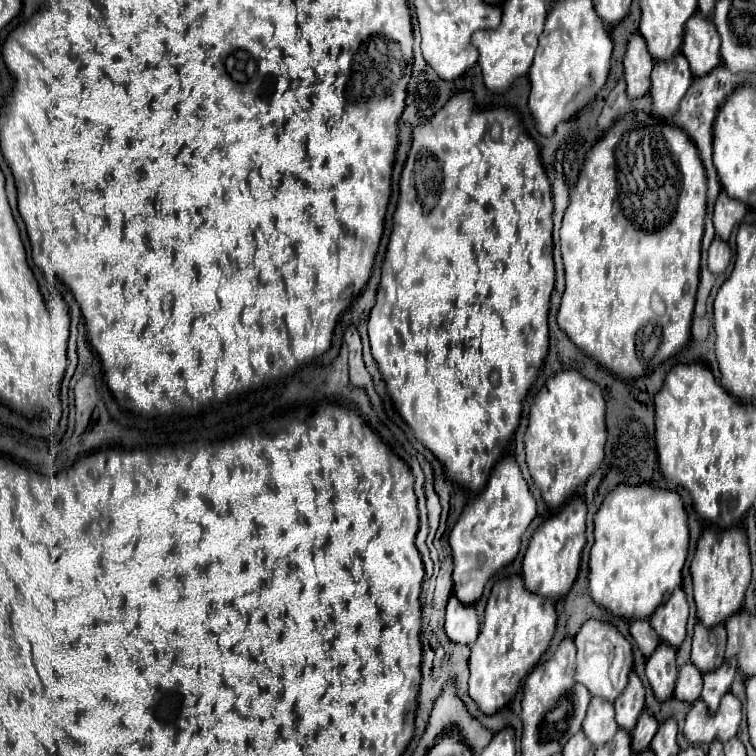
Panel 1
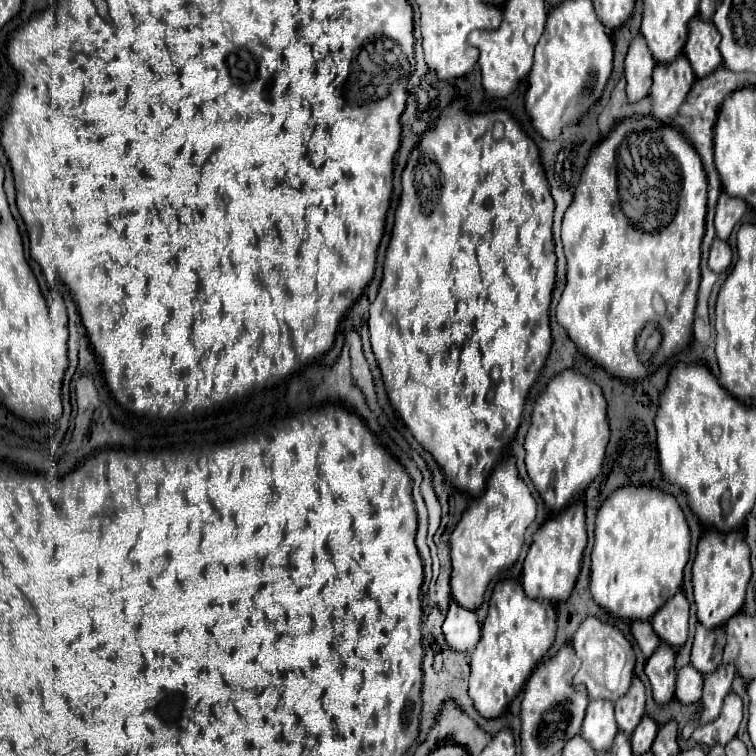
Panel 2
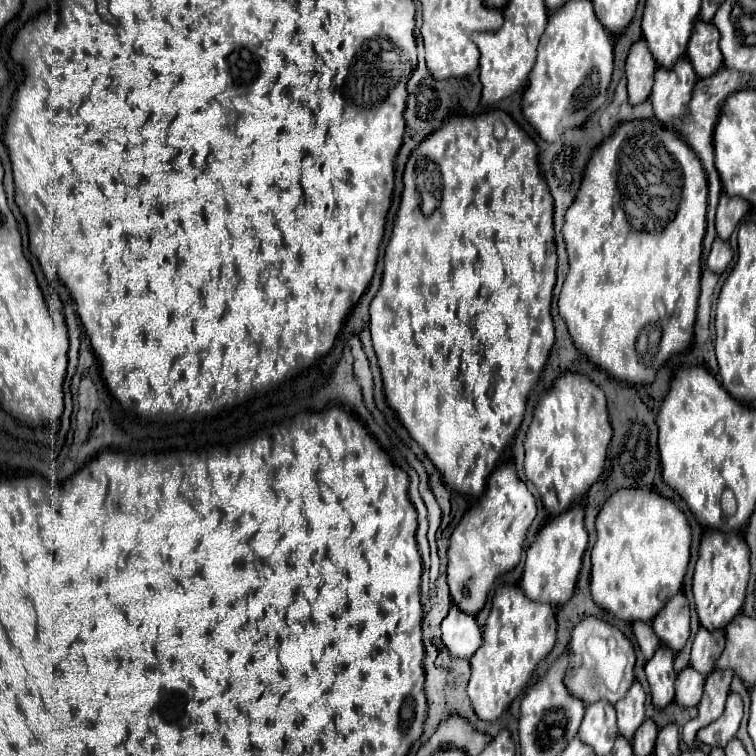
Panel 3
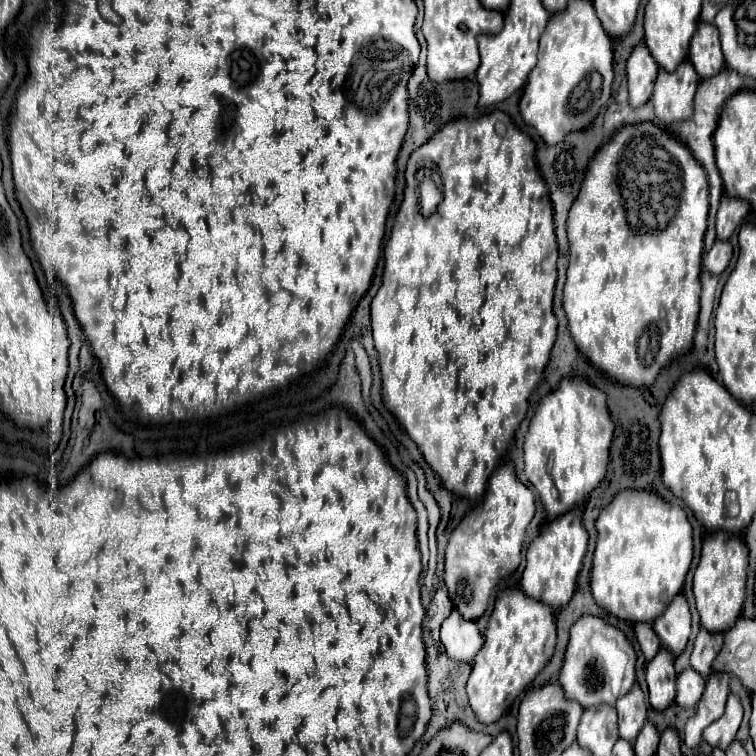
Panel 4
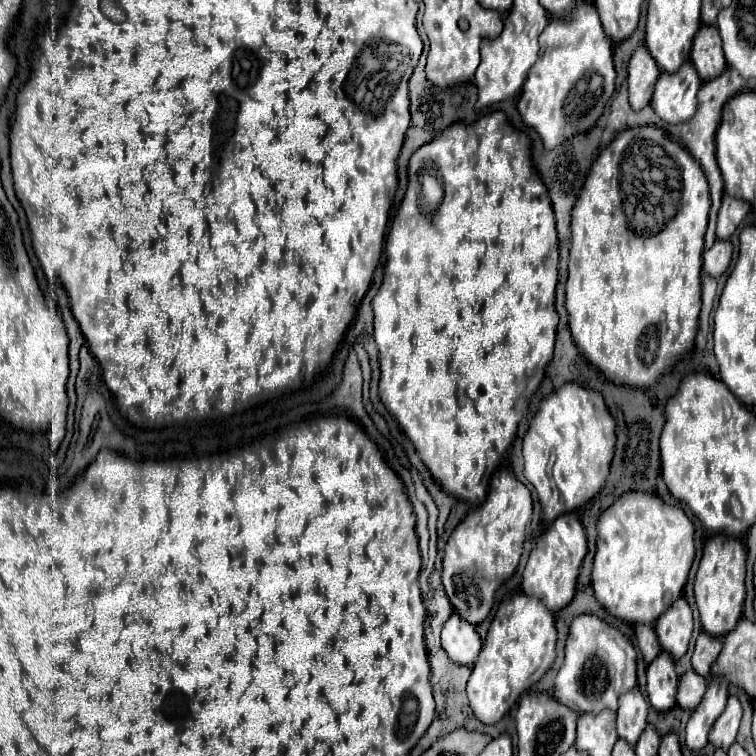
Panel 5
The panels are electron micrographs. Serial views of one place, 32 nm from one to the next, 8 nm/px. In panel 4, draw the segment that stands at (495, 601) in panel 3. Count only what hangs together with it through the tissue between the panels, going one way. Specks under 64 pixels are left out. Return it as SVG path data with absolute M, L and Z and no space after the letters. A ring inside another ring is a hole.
M506 588L498 594L484 644L478 656L472 660L472 674L468 680L468 698L474 714L480 722L496 722L512 702L530 686L540 668L550 660L556 644L556 620L554 610L548 604L540 604L518 588Z

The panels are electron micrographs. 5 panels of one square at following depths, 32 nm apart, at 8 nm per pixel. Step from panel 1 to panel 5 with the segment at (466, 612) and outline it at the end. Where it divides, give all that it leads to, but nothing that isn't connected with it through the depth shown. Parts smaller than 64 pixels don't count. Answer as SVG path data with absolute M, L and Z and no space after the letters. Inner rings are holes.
M454 612L444 624L442 646L452 662L472 666L482 648L482 638L478 636L474 624L460 620L460 616L456 616Z

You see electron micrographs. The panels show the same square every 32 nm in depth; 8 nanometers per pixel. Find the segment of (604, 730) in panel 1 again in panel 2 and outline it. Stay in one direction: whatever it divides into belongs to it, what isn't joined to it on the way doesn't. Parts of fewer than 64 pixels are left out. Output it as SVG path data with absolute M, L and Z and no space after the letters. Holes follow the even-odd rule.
M590 700L580 734L592 744L596 752L600 752L610 748L616 732L618 726L614 720L614 704L608 700Z

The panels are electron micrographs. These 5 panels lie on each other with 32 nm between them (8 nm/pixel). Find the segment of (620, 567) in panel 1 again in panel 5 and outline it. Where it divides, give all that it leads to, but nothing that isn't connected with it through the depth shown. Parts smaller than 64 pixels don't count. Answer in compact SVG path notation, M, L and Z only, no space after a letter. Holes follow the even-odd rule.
M626 492L608 506L598 522L598 542L592 568L596 600L616 618L652 624L682 596L692 560L694 526L680 506L666 504L652 492Z

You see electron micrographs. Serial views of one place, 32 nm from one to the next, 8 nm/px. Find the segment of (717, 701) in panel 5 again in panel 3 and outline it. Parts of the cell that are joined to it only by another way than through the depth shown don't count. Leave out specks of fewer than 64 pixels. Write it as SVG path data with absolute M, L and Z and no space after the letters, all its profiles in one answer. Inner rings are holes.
M714 670L714 672L710 672L706 676L704 696L702 696L702 700L698 704L698 718L690 720L682 730L682 738L684 738L684 742L688 746L692 746L692 742L696 740L696 732L700 728L714 722L722 714L726 696L730 692L732 676L734 676L734 672L728 672L728 670Z

